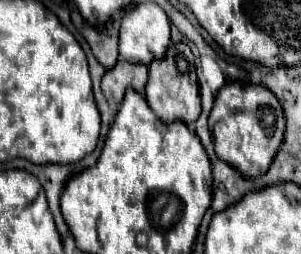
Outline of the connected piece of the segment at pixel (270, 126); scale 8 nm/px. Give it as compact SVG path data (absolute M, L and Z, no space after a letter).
M227 82L217 92L209 126L217 156L245 178L257 178L269 170L279 152L285 134L285 116L279 100L265 86Z

